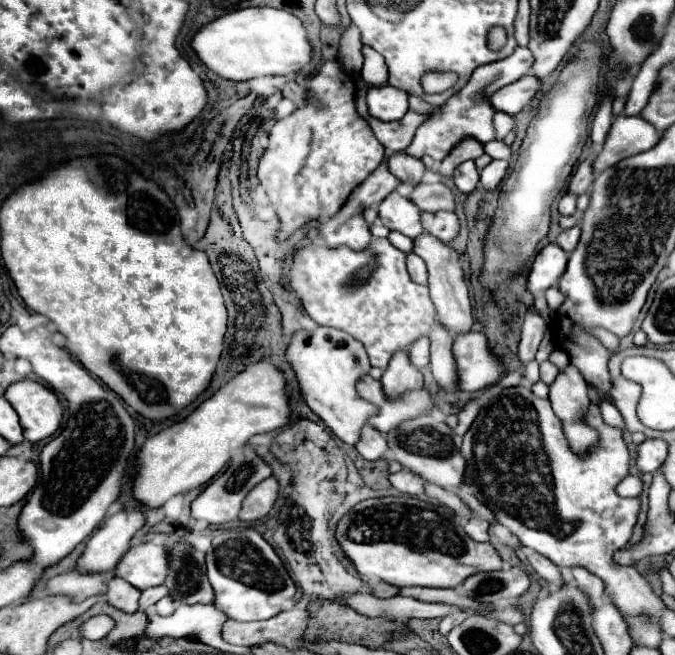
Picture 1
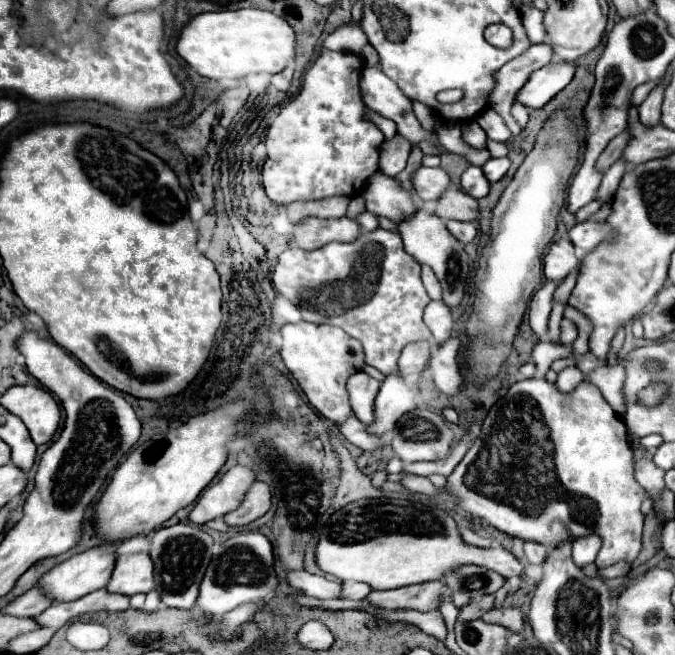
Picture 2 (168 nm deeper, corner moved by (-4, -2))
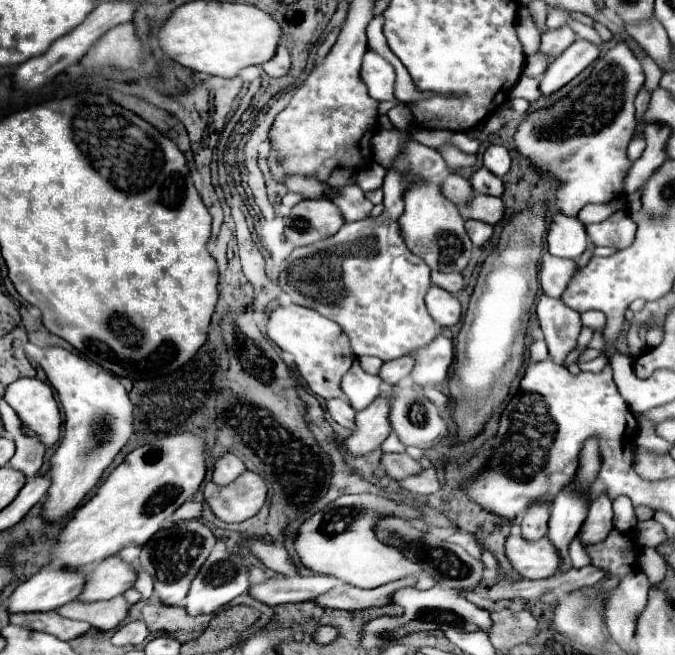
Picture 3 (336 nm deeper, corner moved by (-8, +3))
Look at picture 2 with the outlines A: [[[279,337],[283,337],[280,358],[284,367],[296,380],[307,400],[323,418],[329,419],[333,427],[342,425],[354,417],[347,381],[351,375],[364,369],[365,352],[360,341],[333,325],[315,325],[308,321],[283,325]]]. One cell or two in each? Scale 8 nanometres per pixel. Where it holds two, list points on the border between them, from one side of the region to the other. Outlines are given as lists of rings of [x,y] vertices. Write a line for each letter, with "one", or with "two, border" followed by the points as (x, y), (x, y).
A: one

